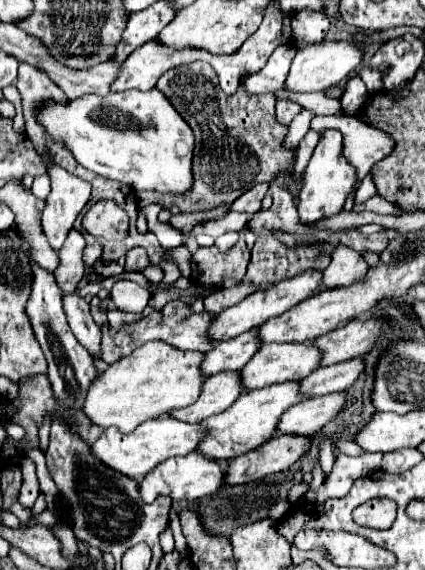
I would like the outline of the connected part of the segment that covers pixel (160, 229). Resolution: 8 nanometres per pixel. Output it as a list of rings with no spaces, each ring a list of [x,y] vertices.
[[[159,204],[145,206],[145,208],[141,208],[141,212],[143,212],[145,218],[147,218],[149,230],[157,236],[159,244],[161,244],[165,250],[175,248],[175,246],[179,246],[179,244],[183,242],[183,234],[181,234],[177,228],[173,228],[171,224],[163,224],[163,222],[157,220],[157,214],[161,212],[161,206],[159,206]]]

